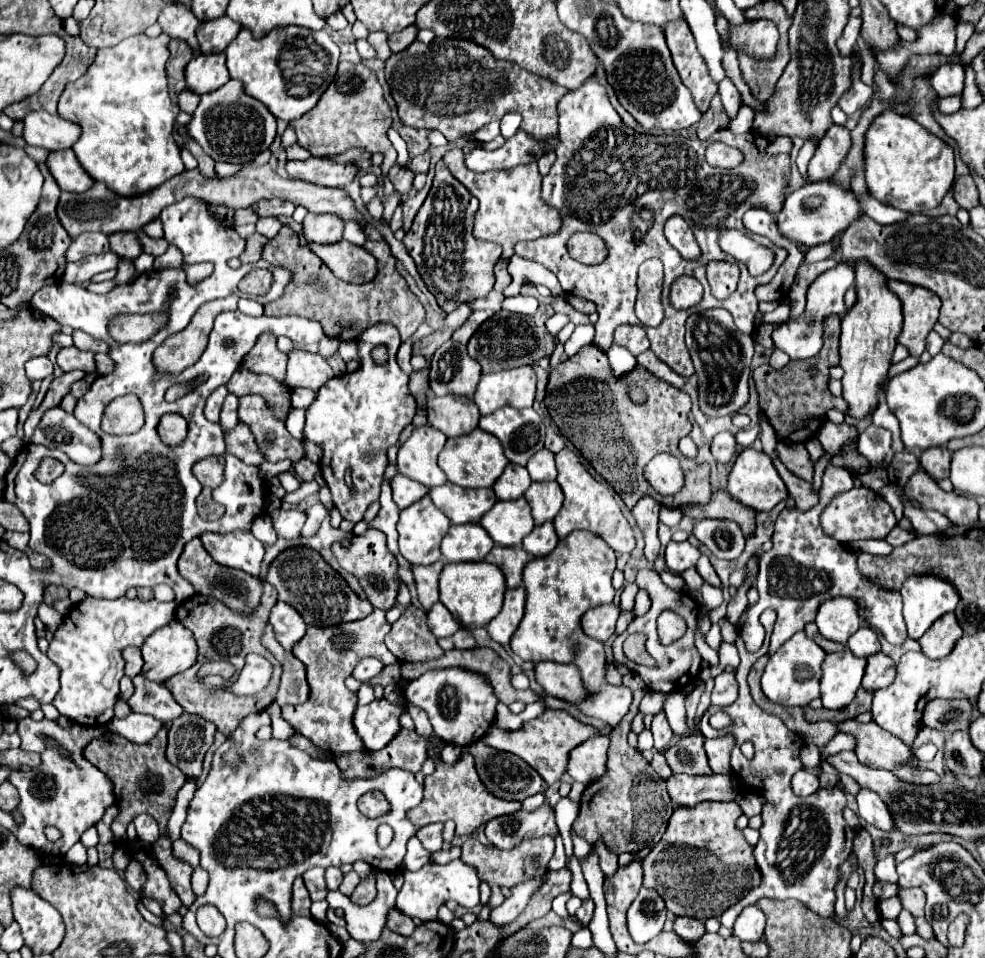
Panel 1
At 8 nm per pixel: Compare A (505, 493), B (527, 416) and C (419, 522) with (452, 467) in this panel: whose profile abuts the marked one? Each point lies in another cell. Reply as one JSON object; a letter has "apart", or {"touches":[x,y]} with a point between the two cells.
{"A":{"touches":[499,475]},"B":{"touches":[496,439]},"C":"apart"}

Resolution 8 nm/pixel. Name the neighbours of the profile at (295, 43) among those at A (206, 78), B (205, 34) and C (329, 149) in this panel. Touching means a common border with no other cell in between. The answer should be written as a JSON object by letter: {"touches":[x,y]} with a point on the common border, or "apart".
{"A":{"touches":[226,65]},"B":{"touches":[232,40]},"C":{"touches":[320,96]}}

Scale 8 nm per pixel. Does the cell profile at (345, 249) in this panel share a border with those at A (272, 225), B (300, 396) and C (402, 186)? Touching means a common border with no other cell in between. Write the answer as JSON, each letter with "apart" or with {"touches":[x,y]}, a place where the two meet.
{"A":"apart","B":"apart","C":"apart"}

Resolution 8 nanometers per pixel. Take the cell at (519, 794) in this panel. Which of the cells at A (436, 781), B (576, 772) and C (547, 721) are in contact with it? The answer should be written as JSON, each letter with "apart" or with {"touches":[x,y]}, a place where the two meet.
{"A":{"touches":[483,783]},"B":"apart","C":{"touches":[519,758]}}

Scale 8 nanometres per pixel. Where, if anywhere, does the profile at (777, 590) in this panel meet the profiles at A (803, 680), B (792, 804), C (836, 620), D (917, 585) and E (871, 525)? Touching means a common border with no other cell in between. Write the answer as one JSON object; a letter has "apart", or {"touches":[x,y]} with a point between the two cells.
{"A":{"touches":[787,640]},"B":{"touches":[764,632]},"C":{"touches":[840,596]},"D":{"touches":[902,614]},"E":{"touches":[820,514]}}

